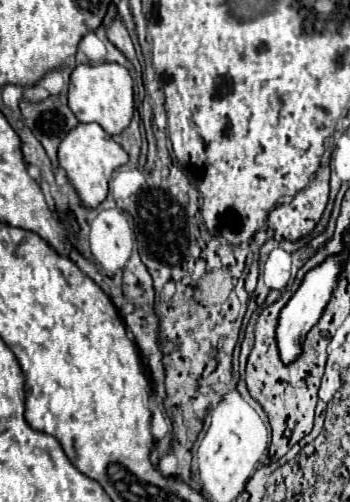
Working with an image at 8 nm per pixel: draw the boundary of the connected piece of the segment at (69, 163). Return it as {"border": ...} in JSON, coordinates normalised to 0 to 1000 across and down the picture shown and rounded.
{"border":[[[263,243],[263,247],[223,247],[217,255],[206,255],[189,267],[189,275],[177,279],[177,287],[166,295],[166,319],[171,319],[171,331],[183,335],[200,367],[211,371],[217,386],[229,390],[234,406],[246,414],[274,414],[303,398],[309,359],[331,335],[343,335],[349,327],[366,323],[366,307],[349,299],[349,291],[337,283],[326,283],[326,275],[314,267],[303,267],[291,259],[286,247]]]}

